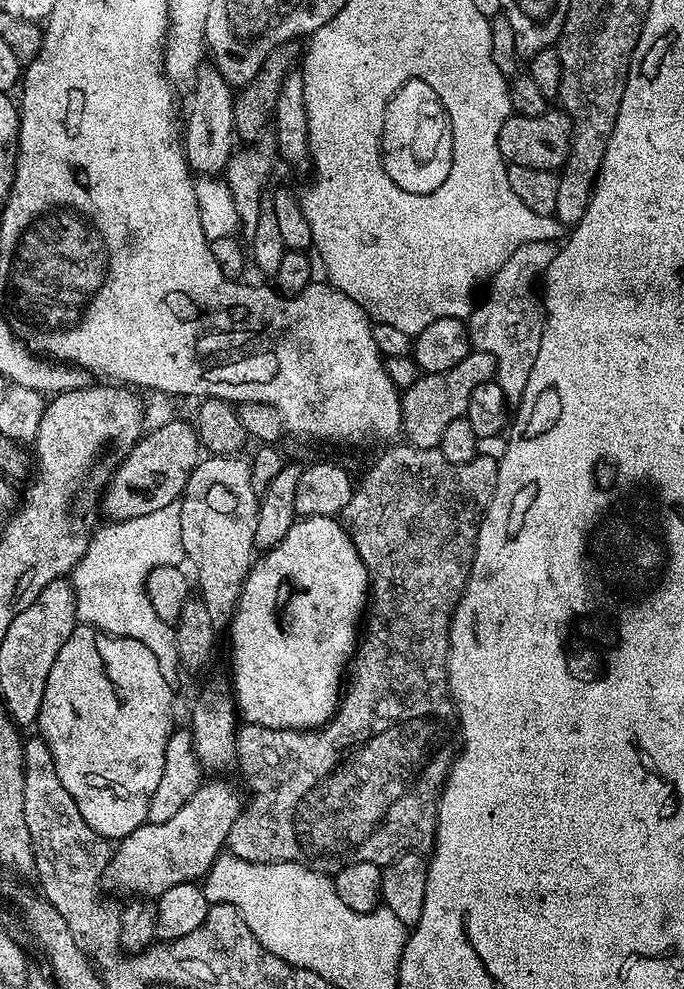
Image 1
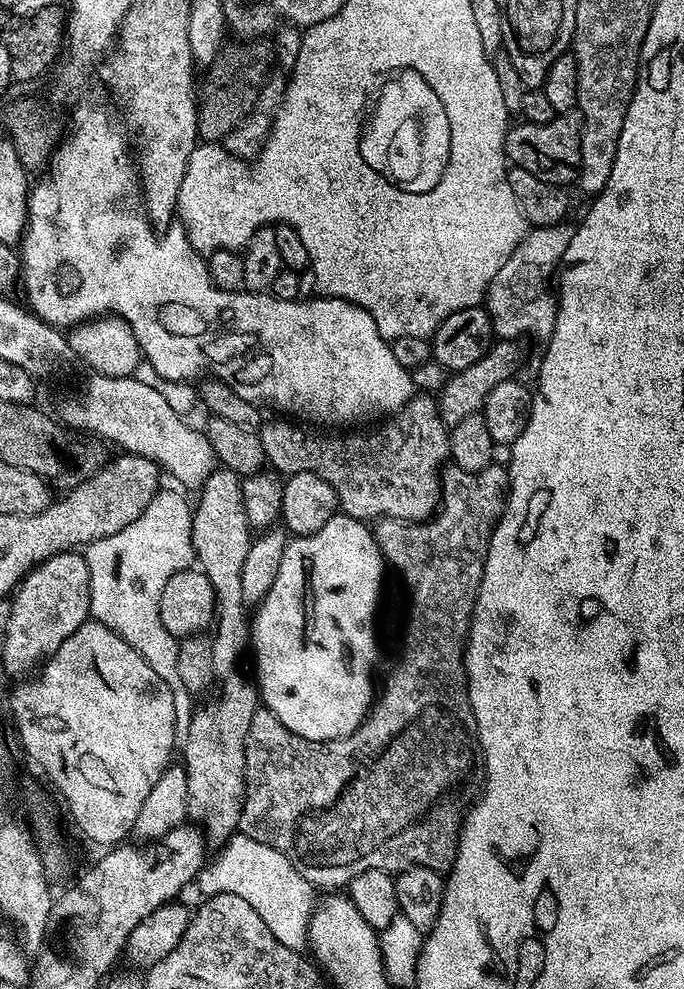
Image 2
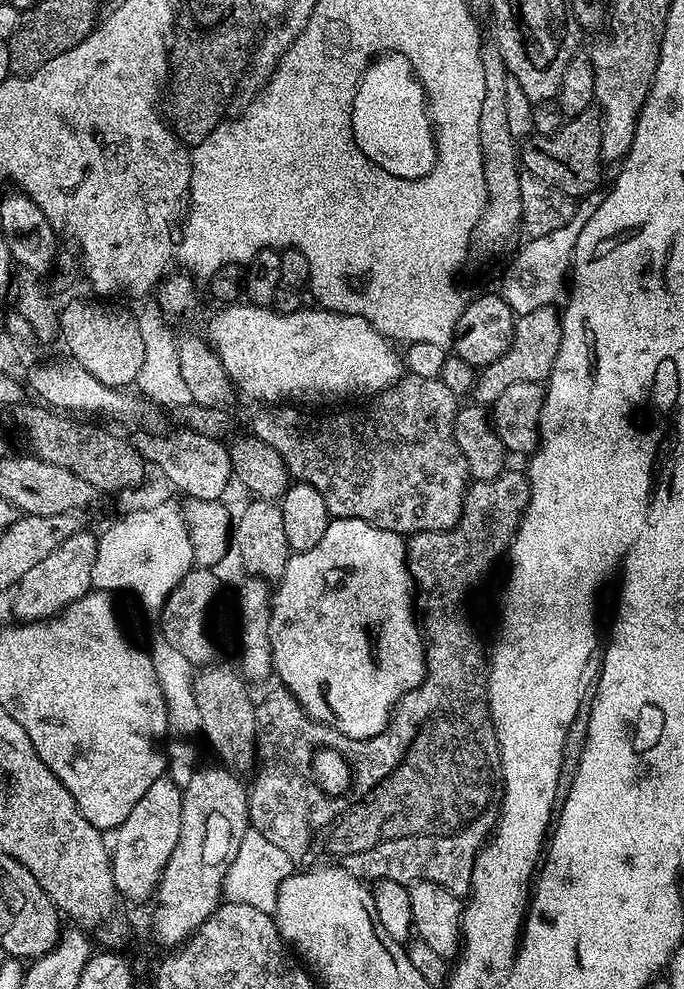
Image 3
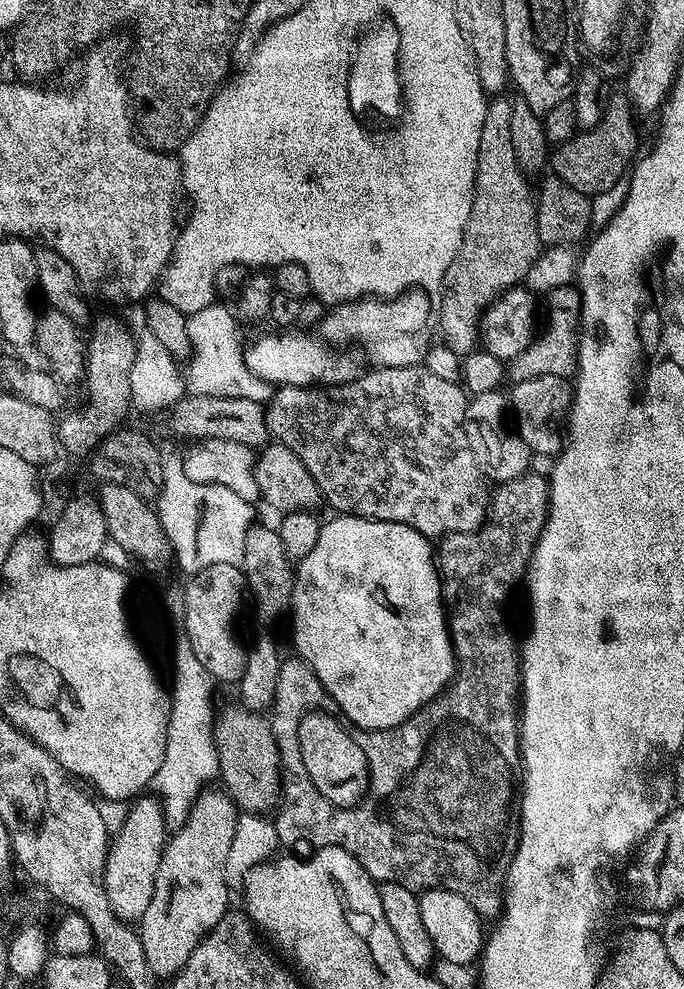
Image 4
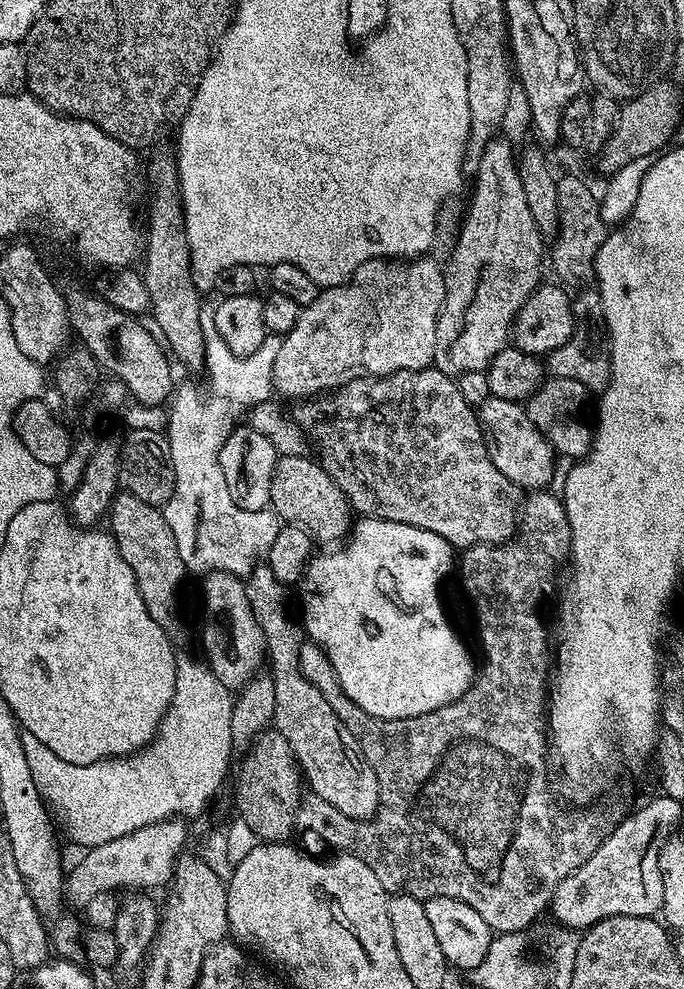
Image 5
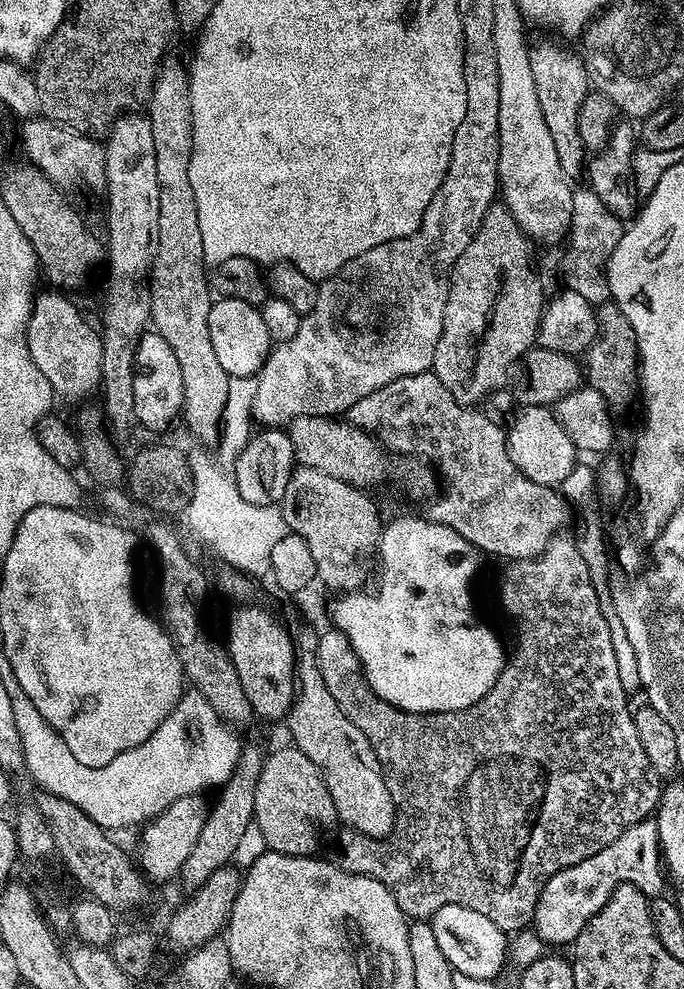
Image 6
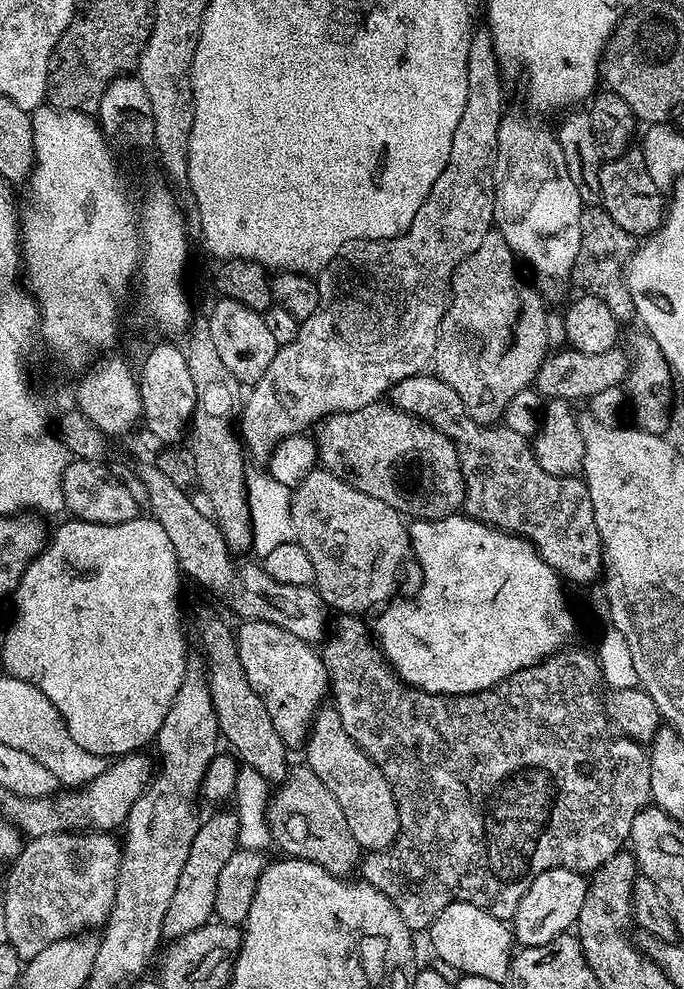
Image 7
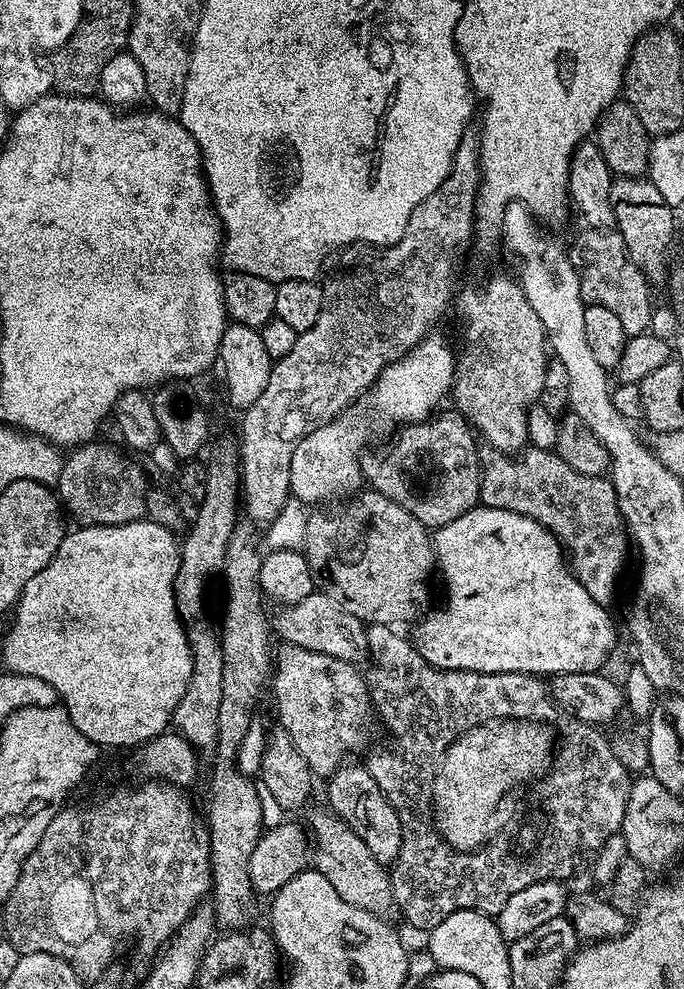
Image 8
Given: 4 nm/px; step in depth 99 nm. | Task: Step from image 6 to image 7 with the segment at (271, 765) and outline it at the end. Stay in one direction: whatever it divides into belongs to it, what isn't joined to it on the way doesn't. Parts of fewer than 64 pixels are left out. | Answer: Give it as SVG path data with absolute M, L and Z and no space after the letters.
M307 766L293 767L288 777L271 793L268 801L271 843L281 848L285 857L309 860L341 878L351 877L362 859L360 843L346 826L346 814L338 806L338 798L326 790L322 778Z

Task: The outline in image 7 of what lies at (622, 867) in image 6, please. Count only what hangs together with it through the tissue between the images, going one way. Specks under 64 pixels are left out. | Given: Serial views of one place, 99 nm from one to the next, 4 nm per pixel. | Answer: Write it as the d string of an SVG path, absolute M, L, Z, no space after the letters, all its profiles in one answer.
M575 868L546 870L530 882L530 890L522 894L516 913L511 918L510 928L517 945L529 948L542 946L555 936L563 936L575 925L582 902L588 893L589 881Z

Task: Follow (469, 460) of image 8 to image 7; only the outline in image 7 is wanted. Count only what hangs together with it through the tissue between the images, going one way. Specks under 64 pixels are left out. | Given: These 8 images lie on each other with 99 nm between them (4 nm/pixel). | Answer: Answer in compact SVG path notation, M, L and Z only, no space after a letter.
M383 403L367 404L358 410L335 412L320 421L314 432L316 454L323 471L332 472L350 486L386 502L395 512L412 520L440 520L451 516L463 505L464 479L457 458L456 446L446 434L424 420L398 410L395 406L383 408Z

